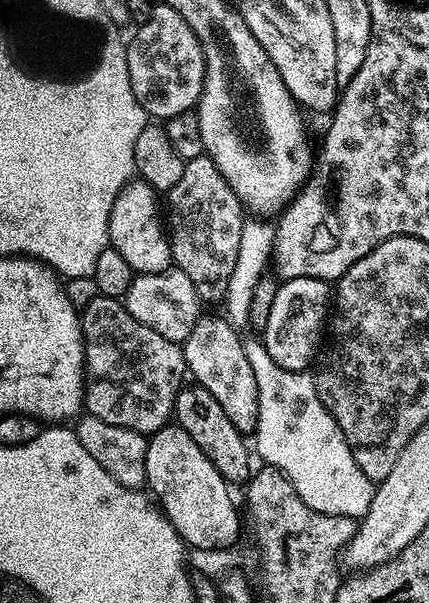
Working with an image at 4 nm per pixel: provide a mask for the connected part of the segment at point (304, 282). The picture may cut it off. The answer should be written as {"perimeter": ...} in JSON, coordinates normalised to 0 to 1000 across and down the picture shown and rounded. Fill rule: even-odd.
{"perimeter":[[[727,459],[664,464],[648,478],[643,499],[634,499],[634,519],[625,519],[615,544],[615,567],[634,599],[674,615],[713,615],[741,582],[751,556],[755,562],[772,509],[774,476],[762,464]]]}

